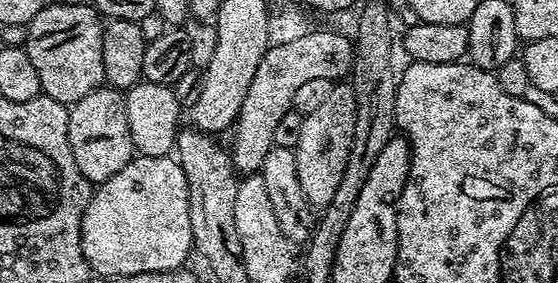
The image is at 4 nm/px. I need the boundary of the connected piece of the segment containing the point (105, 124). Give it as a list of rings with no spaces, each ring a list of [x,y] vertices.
[[[101,87],[86,95],[86,99],[78,99],[78,103],[68,110],[68,134],[70,151],[74,151],[74,163],[78,163],[78,171],[82,171],[82,175],[88,181],[99,183],[110,179],[110,175],[118,175],[122,167],[132,162],[134,150],[130,139],[130,123],[126,123],[124,93],[119,89]]]

